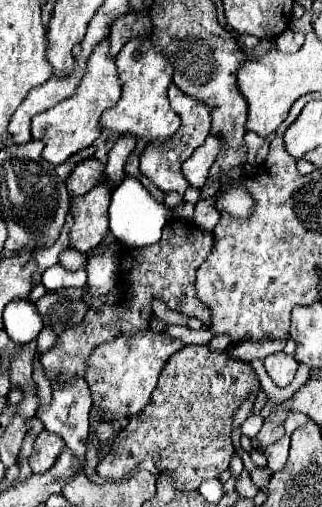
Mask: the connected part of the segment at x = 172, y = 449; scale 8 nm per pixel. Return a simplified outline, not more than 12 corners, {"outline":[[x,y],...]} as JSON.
{"outline":[[186,346],[98,464],[198,490],[230,464],[250,364]]}

